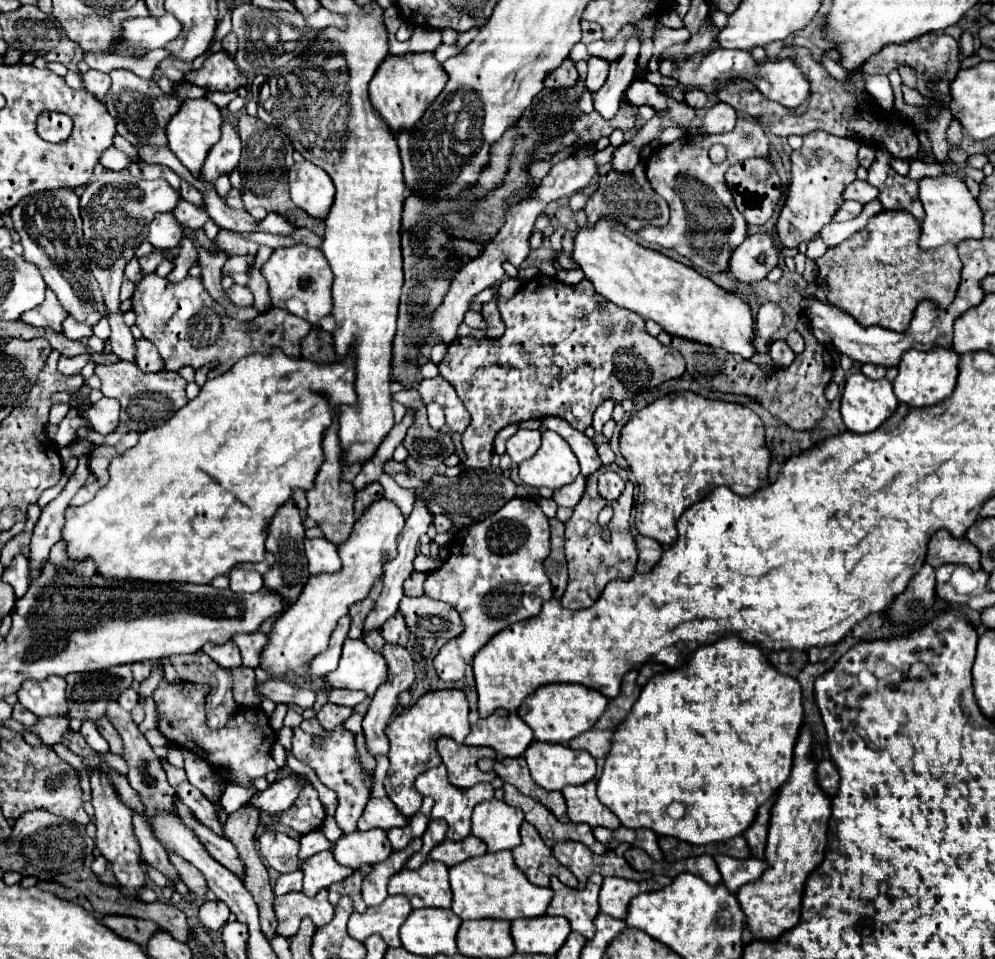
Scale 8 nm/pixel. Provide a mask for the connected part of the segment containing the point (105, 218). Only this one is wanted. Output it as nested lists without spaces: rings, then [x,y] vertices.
[[[139,180],[133,188],[119,188],[119,186],[105,186],[101,188],[99,184],[91,184],[85,188],[85,192],[81,194],[81,212],[83,212],[83,232],[85,232],[85,240],[89,242],[89,270],[93,272],[95,280],[99,282],[99,288],[103,292],[103,300],[107,306],[107,318],[109,318],[109,326],[111,326],[111,348],[113,352],[121,358],[121,360],[129,360],[133,362],[133,334],[129,330],[129,326],[123,322],[123,312],[119,308],[119,288],[121,288],[121,278],[123,272],[121,270],[133,256],[137,246],[147,238],[147,224],[151,224],[151,220],[155,218],[157,212],[173,212],[177,202],[179,202],[179,192],[167,182],[167,180]]]

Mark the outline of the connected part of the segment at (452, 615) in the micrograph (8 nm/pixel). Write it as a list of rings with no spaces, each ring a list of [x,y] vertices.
[[[429,596],[403,598],[399,610],[407,616],[407,626],[417,638],[441,638],[451,640],[463,634],[463,620],[455,608],[445,602],[437,602]]]

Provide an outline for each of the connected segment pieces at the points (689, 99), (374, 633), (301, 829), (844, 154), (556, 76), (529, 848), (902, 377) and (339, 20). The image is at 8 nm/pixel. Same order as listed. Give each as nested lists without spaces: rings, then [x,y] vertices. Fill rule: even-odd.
[[[691,88],[685,92],[685,102],[691,108],[705,108],[707,106],[707,94],[701,88]]]
[[[371,630],[369,634],[365,634],[363,640],[367,642],[367,646],[369,646],[371,650],[377,650],[377,652],[381,652],[381,648],[383,648],[383,644],[385,644],[383,636],[379,634],[379,630]]]
[[[305,784],[305,788],[299,792],[297,800],[287,812],[281,812],[279,816],[263,816],[263,824],[285,824],[293,828],[299,836],[305,836],[317,828],[321,828],[325,820],[325,806],[319,800],[317,790],[311,784]]]
[[[813,130],[803,136],[803,146],[791,154],[789,196],[777,220],[777,236],[783,246],[797,248],[801,242],[813,240],[819,230],[833,220],[843,204],[843,190],[855,180],[859,146],[861,144],[855,144],[855,140],[843,140],[823,130]]]
[[[571,60],[563,62],[559,70],[551,72],[551,76],[547,76],[545,86],[555,86],[555,88],[571,88],[575,86],[579,80],[579,74],[575,70],[575,64]]]
[[[527,822],[521,824],[521,844],[513,850],[513,858],[531,884],[549,886],[549,878],[557,876],[565,886],[577,886],[577,878],[555,860],[551,848],[543,844],[537,830]]]
[[[933,348],[929,352],[919,352],[919,350],[907,350],[897,366],[899,374],[893,380],[893,390],[899,402],[905,402],[913,408],[925,408],[939,404],[941,400],[949,398],[955,390],[957,382],[957,362],[959,354],[949,348]]]
[[[321,8],[319,12],[307,16],[305,22],[307,22],[307,28],[311,28],[311,30],[323,30],[327,26],[337,26],[337,28],[345,30],[345,26],[347,26],[347,18],[345,16],[335,14],[335,12],[329,12],[325,8]]]

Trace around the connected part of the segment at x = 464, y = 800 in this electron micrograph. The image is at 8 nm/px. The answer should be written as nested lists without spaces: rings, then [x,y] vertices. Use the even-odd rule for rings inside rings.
[[[443,764],[423,772],[417,778],[415,788],[421,792],[421,796],[431,796],[435,800],[435,806],[431,810],[431,818],[443,818],[449,824],[449,830],[447,830],[447,838],[449,840],[463,840],[463,838],[467,838],[471,834],[471,812],[473,812],[473,808],[479,802],[485,802],[485,800],[493,798],[493,786],[491,784],[475,784],[469,790],[459,790],[453,784],[449,784]]]

